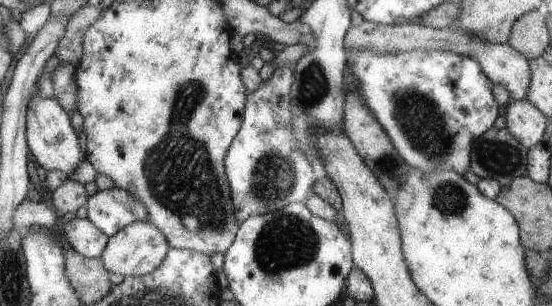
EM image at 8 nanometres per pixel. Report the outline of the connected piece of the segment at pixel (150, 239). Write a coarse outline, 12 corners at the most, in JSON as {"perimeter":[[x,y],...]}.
{"perimeter":[[137,221],[109,236],[101,251],[112,273],[143,276],[169,253],[152,223]]}

